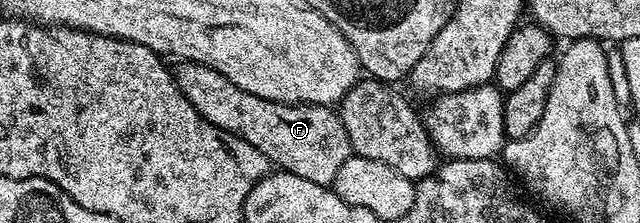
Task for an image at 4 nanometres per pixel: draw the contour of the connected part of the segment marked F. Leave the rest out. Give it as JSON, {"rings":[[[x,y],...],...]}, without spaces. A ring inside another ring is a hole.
{"rings":[[[177,63],[174,79],[180,93],[198,110],[206,122],[215,128],[226,130],[242,142],[250,142],[268,159],[269,165],[281,172],[289,172],[310,182],[331,185],[335,181],[342,162],[353,155],[350,138],[342,126],[339,115],[323,104],[283,104],[258,98],[258,94],[243,92],[218,70],[205,64]]]}

